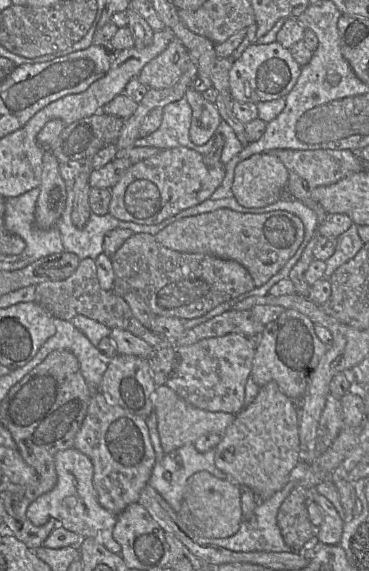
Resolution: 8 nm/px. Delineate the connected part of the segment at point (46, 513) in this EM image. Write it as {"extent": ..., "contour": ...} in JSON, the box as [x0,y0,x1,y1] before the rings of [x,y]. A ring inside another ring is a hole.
{"extent":[26,448,121,554],"contour":[[[75,448],[56,453],[55,469],[57,483],[55,487],[39,496],[27,508],[26,516],[35,526],[44,525],[49,519],[55,519],[58,526],[74,532],[80,539],[92,538],[115,554],[121,554],[121,546],[113,538],[113,529],[117,516],[103,508],[97,499],[93,485],[94,467],[91,459]]]}

